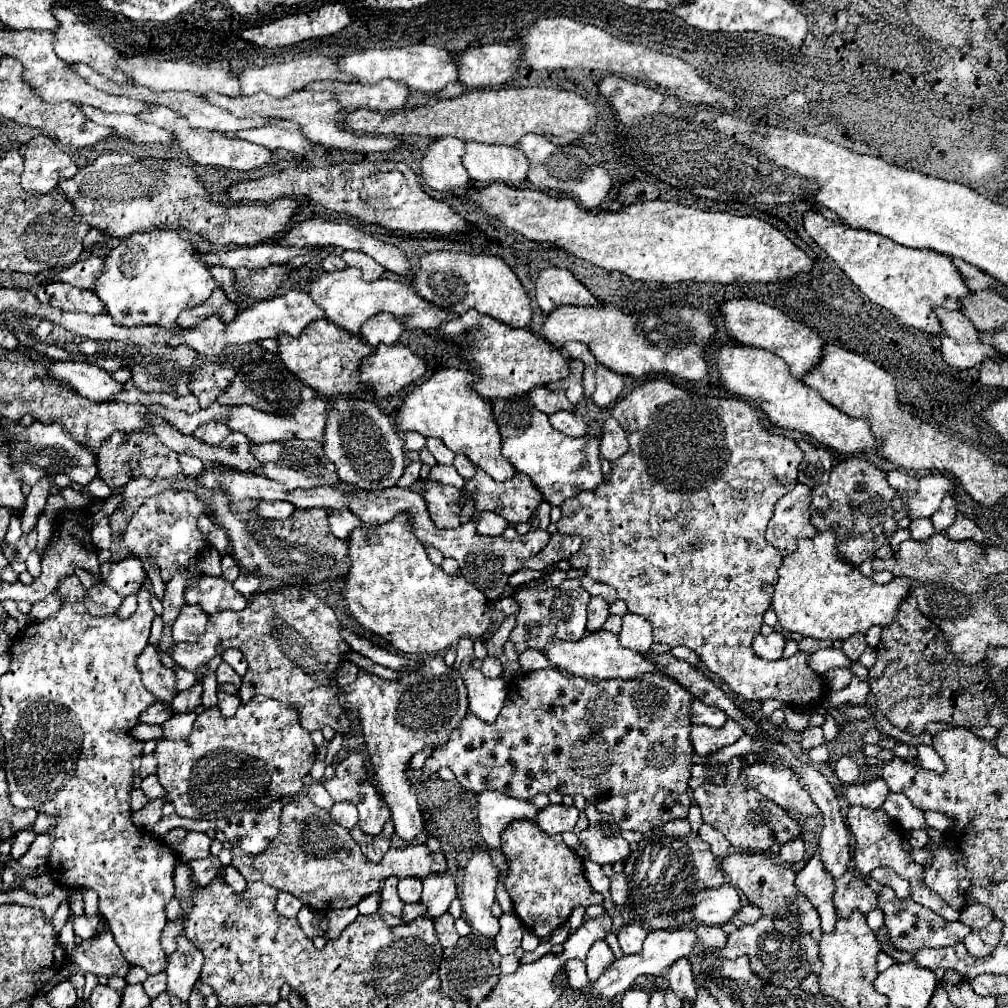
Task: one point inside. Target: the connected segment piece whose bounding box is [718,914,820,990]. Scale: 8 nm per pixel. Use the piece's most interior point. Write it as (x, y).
(778, 953)

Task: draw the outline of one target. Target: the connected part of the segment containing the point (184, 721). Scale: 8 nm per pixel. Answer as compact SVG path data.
M174 714L170 720L166 720L162 724L164 738L170 738L170 740L186 738L192 732L194 718L196 718L196 714Z

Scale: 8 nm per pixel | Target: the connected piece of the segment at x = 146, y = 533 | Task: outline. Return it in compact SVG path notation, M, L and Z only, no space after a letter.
M180 490L150 496L132 516L132 524L128 524L124 532L124 542L140 560L152 560L152 564L160 570L162 580L168 582L174 572L186 570L188 560L198 558L206 548L206 534L198 528L198 516L202 514L210 516L210 506L192 492Z

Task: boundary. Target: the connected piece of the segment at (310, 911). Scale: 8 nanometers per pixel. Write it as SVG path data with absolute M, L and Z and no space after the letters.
M302 906L302 910L298 912L298 922L300 922L300 926L304 928L304 932L306 932L308 938L312 938L312 936L316 934L316 930L314 930L314 926L312 926L312 918L314 918L314 916L316 916L314 908L308 908L308 906Z

